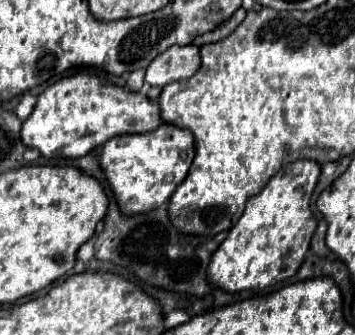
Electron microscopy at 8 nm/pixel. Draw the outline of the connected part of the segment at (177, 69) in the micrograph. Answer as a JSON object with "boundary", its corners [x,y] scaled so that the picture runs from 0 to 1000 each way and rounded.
{"boundary":[[[546,131],[530,137],[485,137],[456,155],[411,209],[411,245],[423,257],[462,263],[479,245],[518,239],[552,221],[563,203],[563,143]]]}

